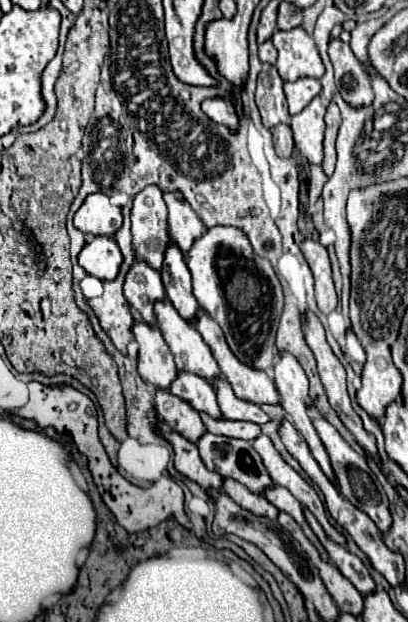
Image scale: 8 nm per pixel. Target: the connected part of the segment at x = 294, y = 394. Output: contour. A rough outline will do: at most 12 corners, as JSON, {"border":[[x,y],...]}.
{"border":[[280,354],[274,384],[280,404],[312,456],[336,484],[308,414],[308,378],[292,354]]}

